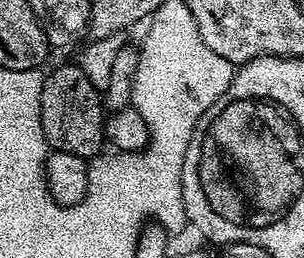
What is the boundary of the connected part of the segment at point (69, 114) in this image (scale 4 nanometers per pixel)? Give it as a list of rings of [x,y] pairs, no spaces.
[[[66,64],[47,73],[41,92],[41,126],[46,143],[53,151],[74,154],[85,160],[97,157],[106,142],[105,119],[103,95],[88,80],[81,65]]]

